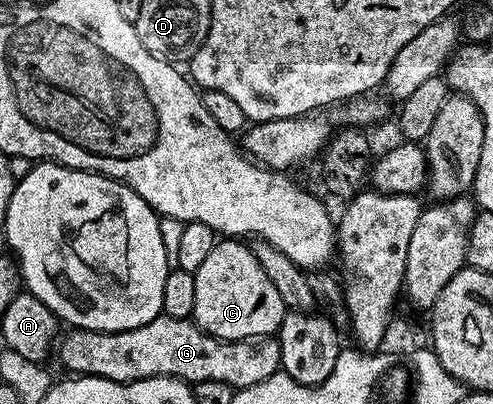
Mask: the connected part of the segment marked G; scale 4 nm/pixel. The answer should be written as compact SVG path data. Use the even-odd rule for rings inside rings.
M159 316L139 328L130 330L82 330L62 333L55 346L55 358L73 376L92 376L116 382L134 382L144 378L179 378L190 384L203 380L223 380L223 384L240 388L259 384L282 369L280 344L272 334L247 336L243 340L224 342L211 336L187 318Z

